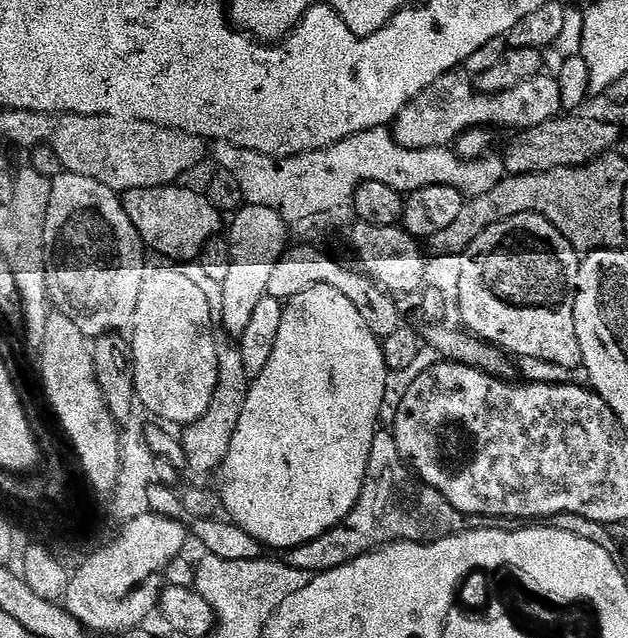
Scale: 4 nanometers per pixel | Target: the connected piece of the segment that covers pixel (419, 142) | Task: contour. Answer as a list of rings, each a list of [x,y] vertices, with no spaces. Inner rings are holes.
[[[451,71],[445,73],[442,77],[437,77],[437,79],[435,79],[435,81],[431,85],[429,85],[427,89],[425,89],[425,91],[418,94],[418,96],[415,97],[409,105],[406,105],[402,108],[401,113],[399,113],[392,122],[392,134],[395,141],[398,141],[400,144],[402,144],[405,149],[436,149],[439,147],[447,146],[450,142],[453,142],[459,136],[459,134],[465,133],[467,131],[477,130],[479,127],[490,127],[486,125],[503,125],[504,128],[508,129],[507,131],[517,131],[530,127],[536,127],[537,124],[542,124],[545,121],[552,120],[556,117],[556,115],[563,112],[558,82],[553,76],[548,75],[548,77],[546,77],[547,75],[539,75],[522,82],[519,85],[512,87],[511,89],[505,89],[505,91],[503,91],[502,93],[480,93],[478,92],[477,88],[475,88],[475,86],[471,84],[471,82],[469,85],[469,83],[466,82],[460,74],[461,72]]]

